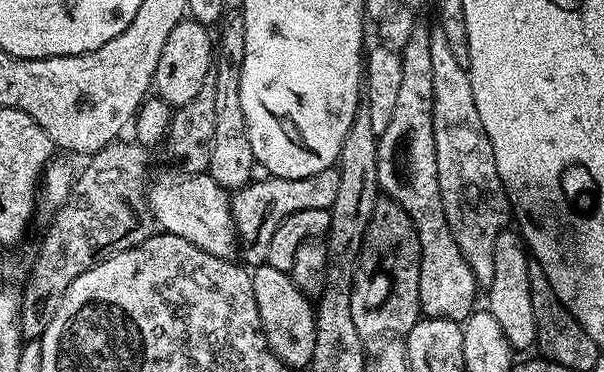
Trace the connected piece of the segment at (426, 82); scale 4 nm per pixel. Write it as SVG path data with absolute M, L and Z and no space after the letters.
M416 26L413 34L409 34L409 42L405 42L405 46L401 50L401 87L397 93L397 106L393 109L393 119L390 120L389 126L385 126L383 132L378 133L379 149L377 150L377 178L382 195L386 199L393 200L400 204L405 210L405 214L409 214L409 218L413 222L413 226L417 230L417 238L421 238L421 282L419 283L419 310L424 317L432 320L457 320L464 321L472 312L476 311L475 292L477 293L477 285L475 283L475 275L473 270L469 270L469 262L465 262L465 258L461 254L461 250L457 246L457 242L453 238L453 234L449 230L449 222L445 218L445 206L441 202L441 186L437 182L437 150L433 142L433 65L431 65L429 55L429 38L431 37L431 28L425 26Z

